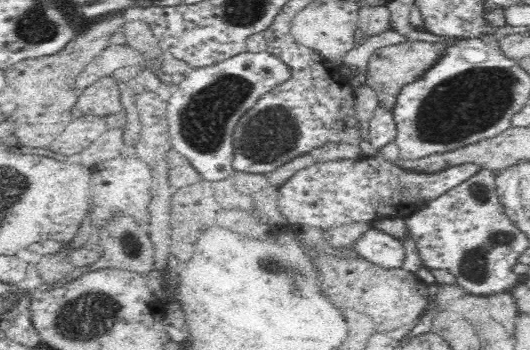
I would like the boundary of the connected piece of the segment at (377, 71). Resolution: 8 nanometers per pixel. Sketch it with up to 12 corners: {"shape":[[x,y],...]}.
{"shape":[[418,40],[379,48],[363,83],[393,107],[448,48]]}

